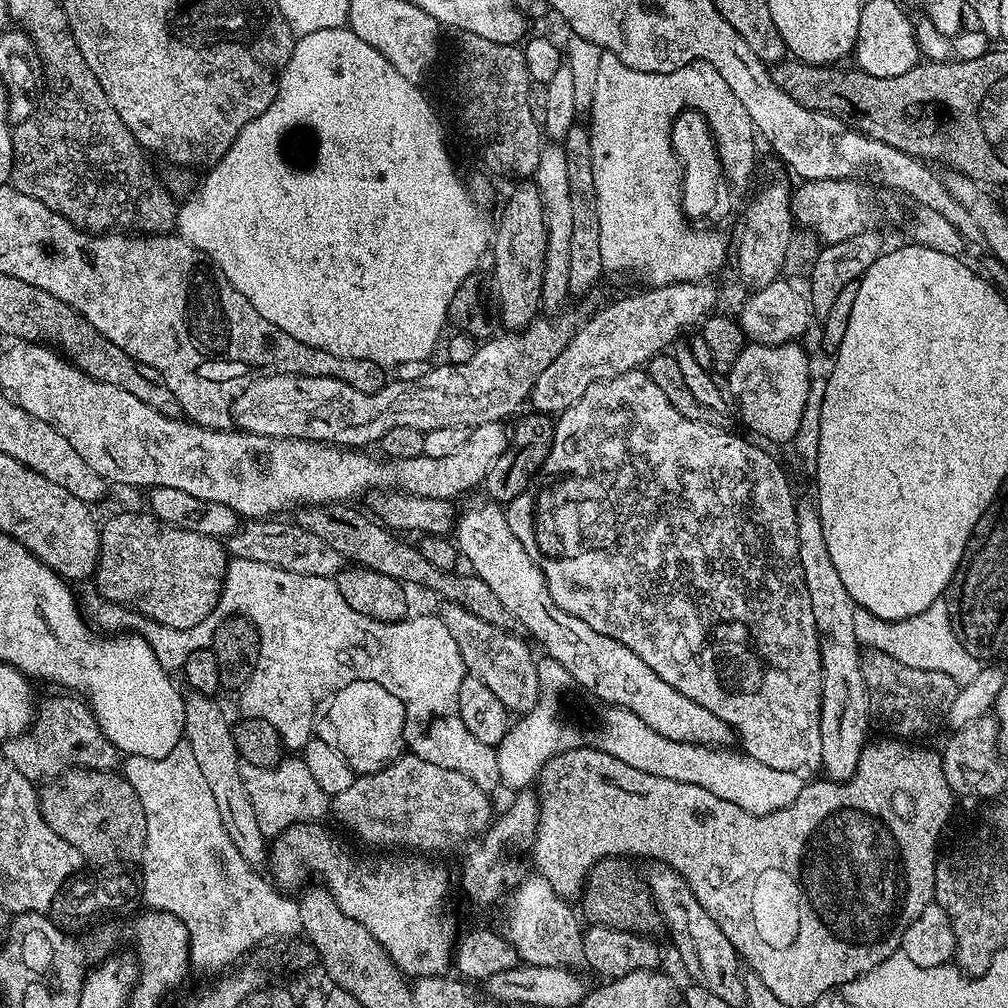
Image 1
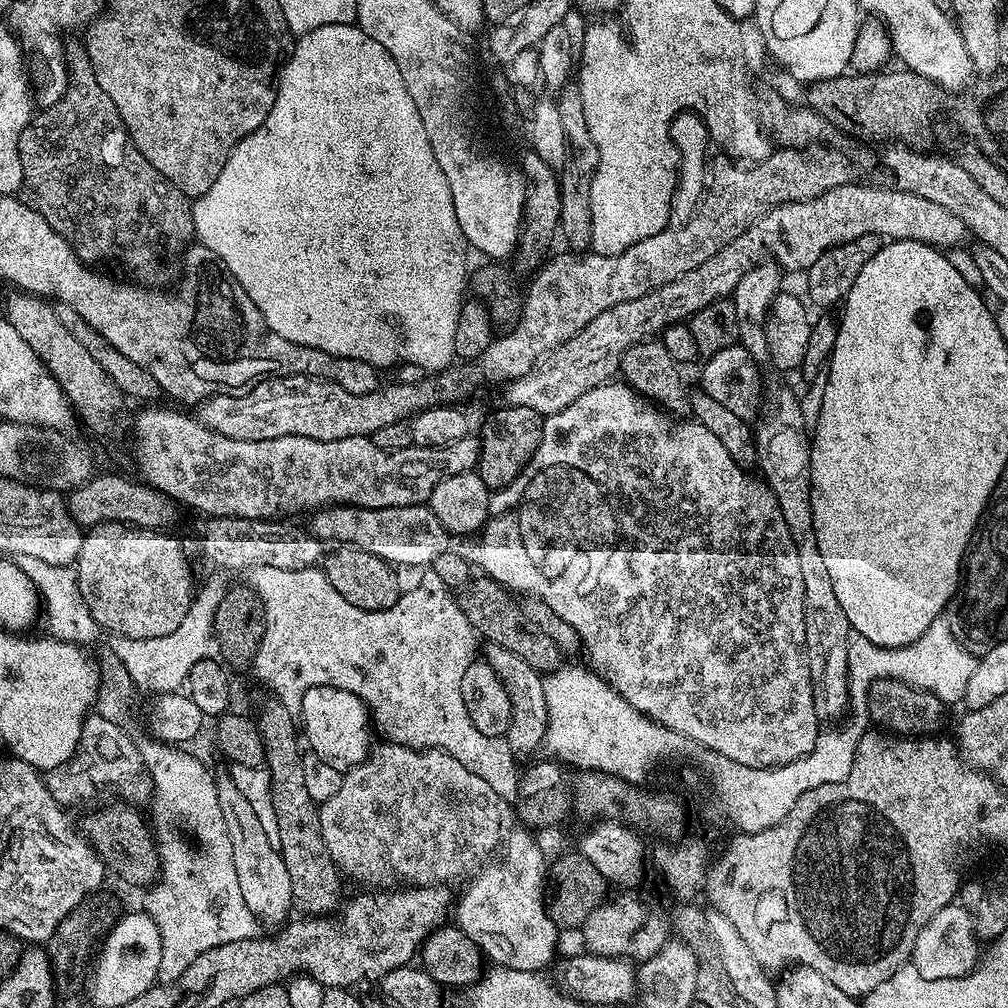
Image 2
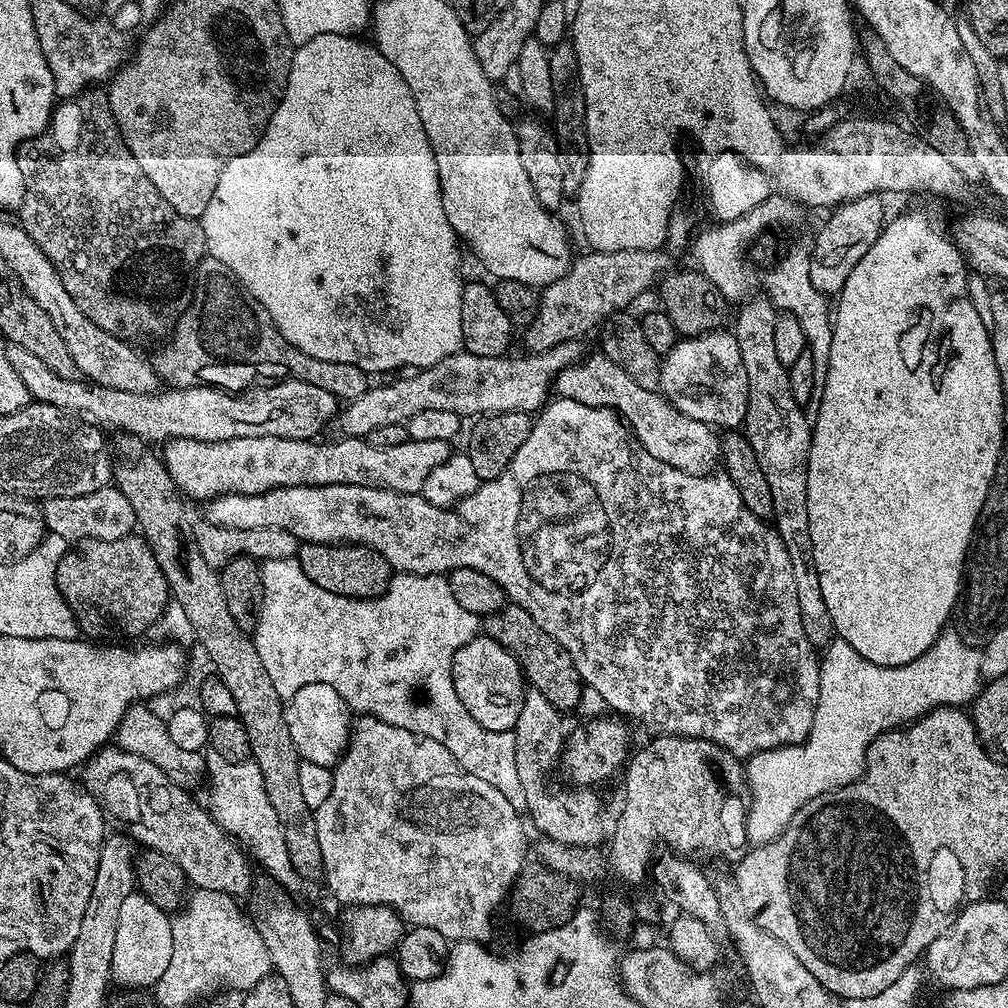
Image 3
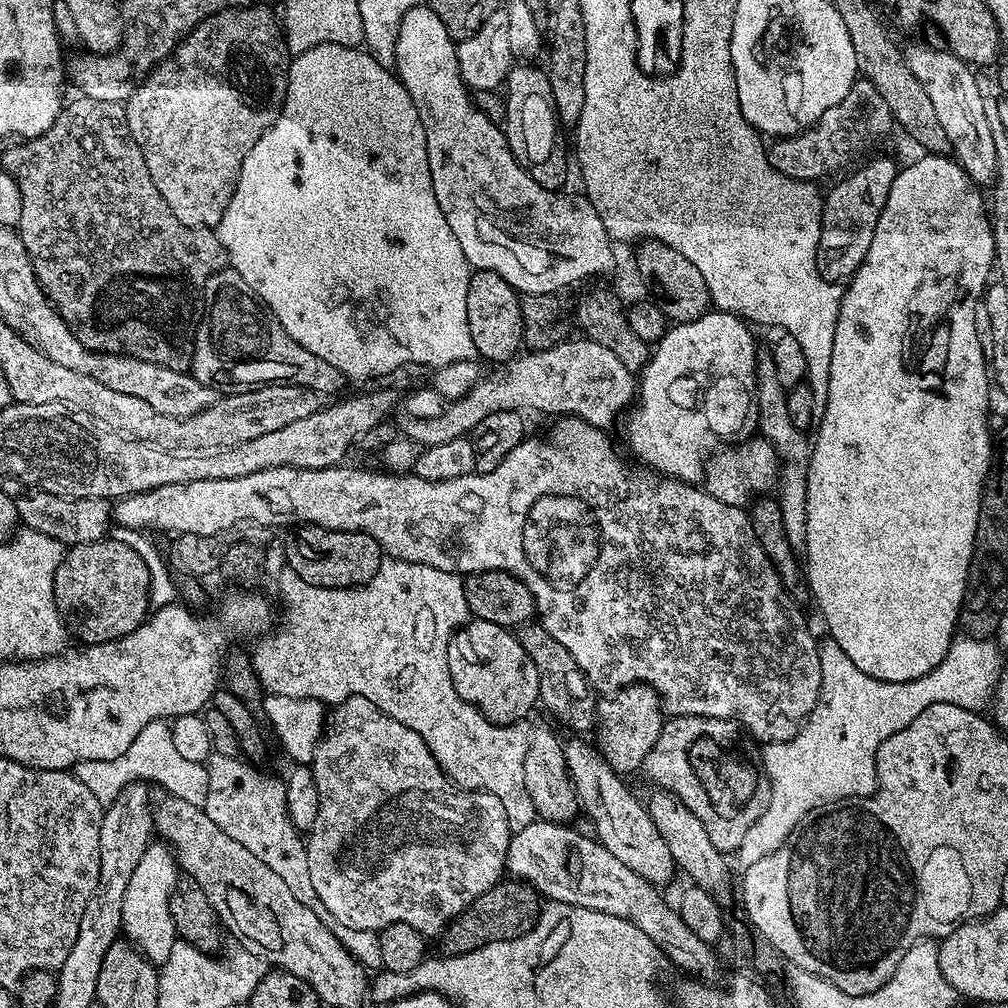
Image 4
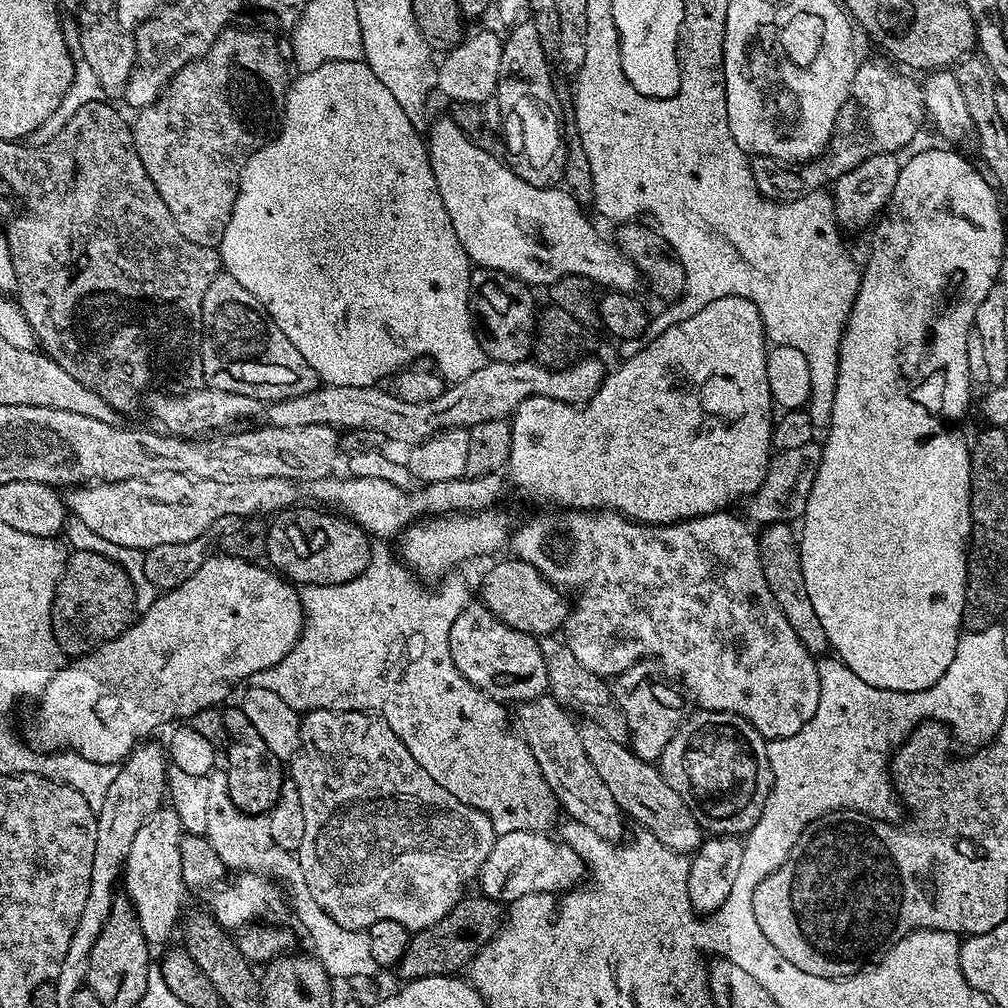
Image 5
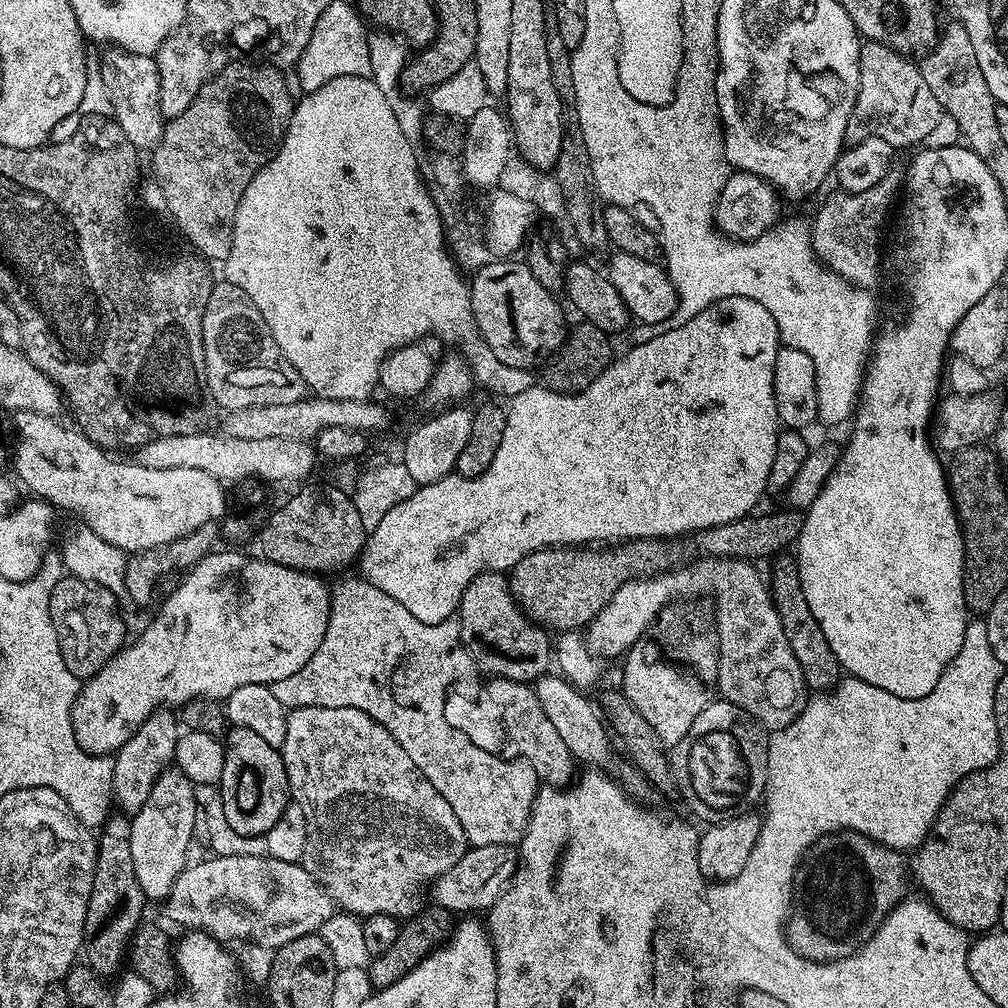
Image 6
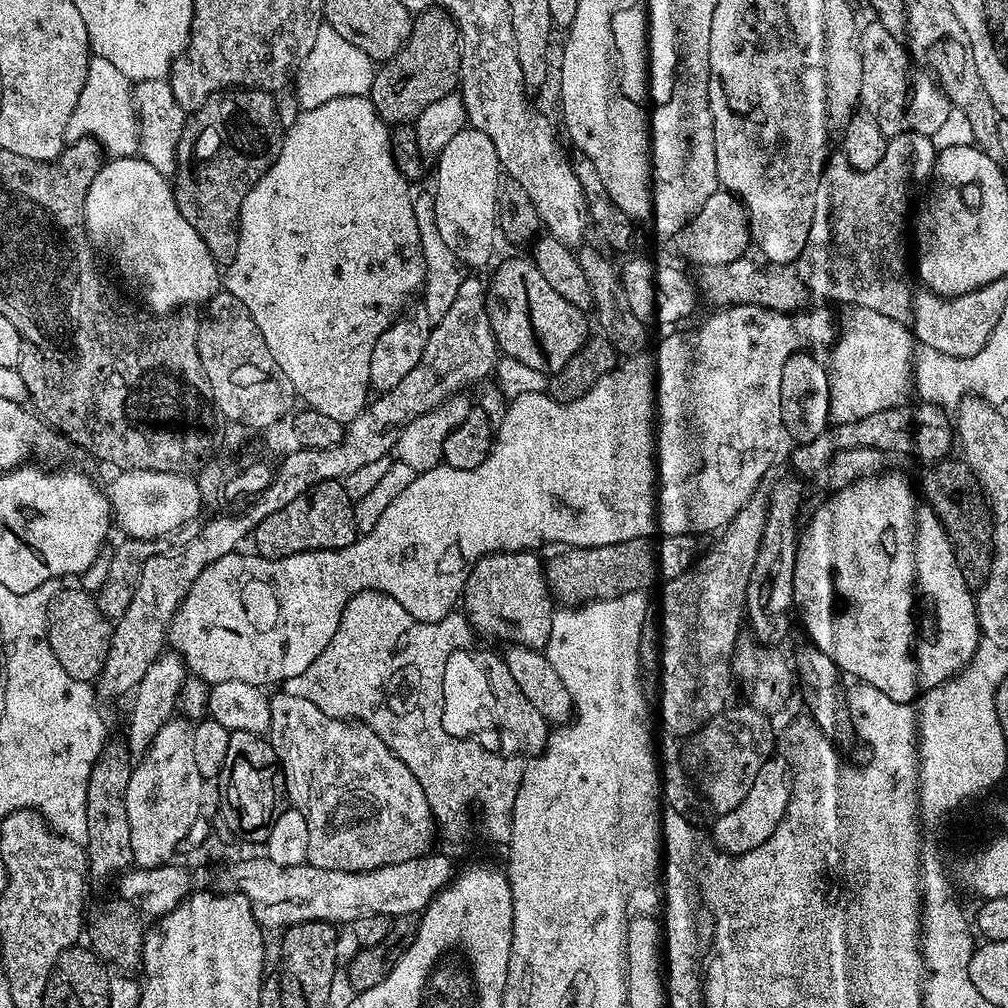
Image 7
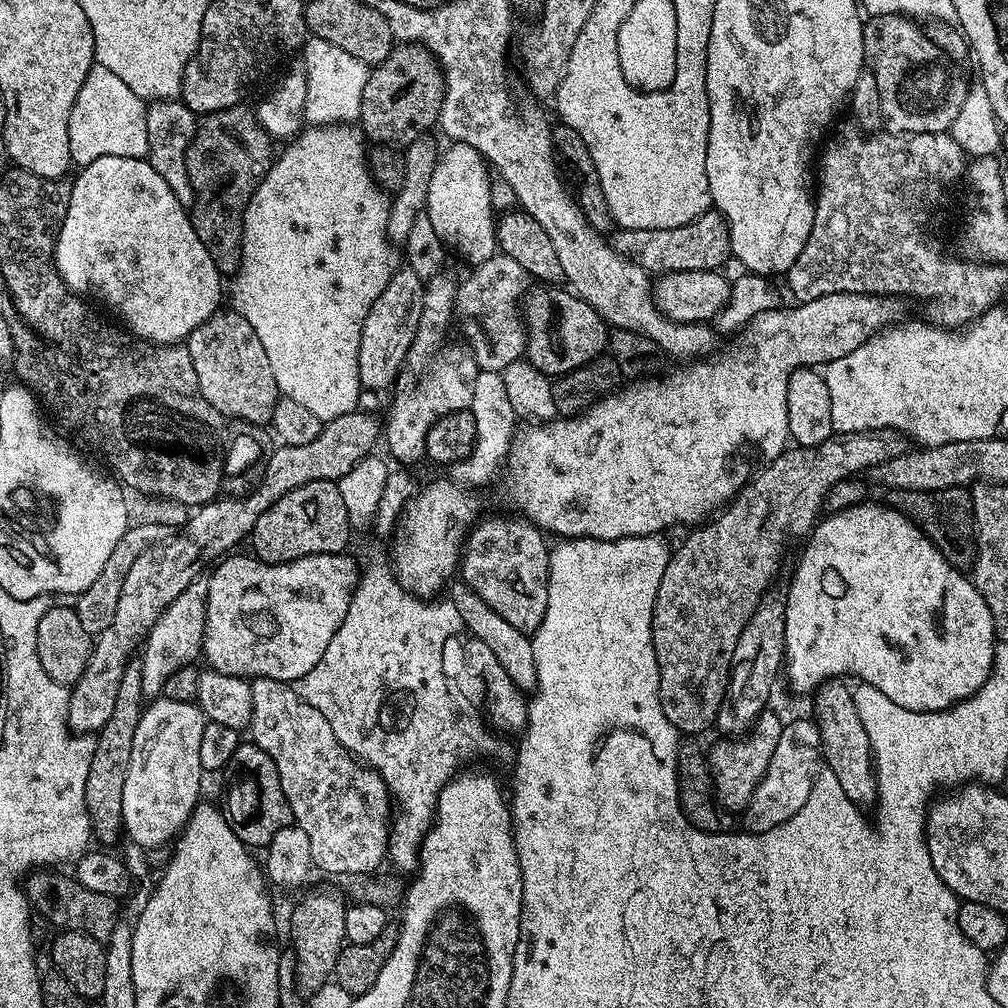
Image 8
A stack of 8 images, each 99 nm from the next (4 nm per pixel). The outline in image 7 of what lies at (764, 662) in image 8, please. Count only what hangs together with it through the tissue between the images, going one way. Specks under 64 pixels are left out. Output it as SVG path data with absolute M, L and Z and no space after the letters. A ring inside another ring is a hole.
M799 475L784 476L772 492L767 493L768 513L766 526L754 558L754 570L750 570L750 582L746 590L746 624L752 627L751 639L769 646L783 645L794 616L794 566L798 543L799 507L806 495L805 481Z

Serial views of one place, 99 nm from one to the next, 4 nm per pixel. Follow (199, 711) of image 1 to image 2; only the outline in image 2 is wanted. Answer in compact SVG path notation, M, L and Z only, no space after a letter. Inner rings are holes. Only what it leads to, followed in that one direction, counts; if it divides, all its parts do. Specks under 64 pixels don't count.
M230 778L217 779L216 789L218 806L222 806L222 822L226 822L226 834L230 834L230 850L234 853L234 871L238 873L238 887L242 889L242 898L246 898L246 906L250 906L252 913L263 923L265 920L268 924L276 924L275 926L283 925L289 919L288 911L291 913L294 905L290 890L290 874L286 871L286 862L282 862L280 849L270 842L270 838L266 838L250 802L242 798L242 792L238 790L238 786L234 786Z

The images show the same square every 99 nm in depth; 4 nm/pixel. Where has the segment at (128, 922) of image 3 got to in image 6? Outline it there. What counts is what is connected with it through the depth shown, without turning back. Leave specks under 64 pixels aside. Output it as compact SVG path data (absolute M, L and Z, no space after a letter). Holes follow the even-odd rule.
M175 766L169 767L160 775L158 782L154 782L154 788L150 790L146 802L142 802L142 806L131 817L130 855L134 858L134 874L138 878L138 886L142 886L145 897L149 901L163 902L170 894L178 874L189 863L188 847L193 847L195 820L198 817L196 792L197 789L190 782L190 778L186 778L186 774L180 772Z

